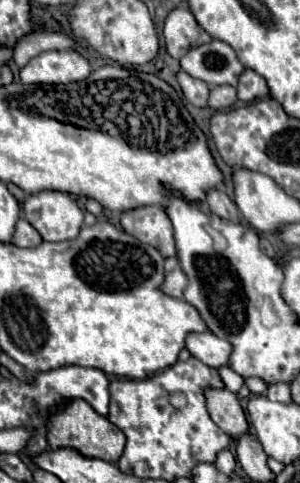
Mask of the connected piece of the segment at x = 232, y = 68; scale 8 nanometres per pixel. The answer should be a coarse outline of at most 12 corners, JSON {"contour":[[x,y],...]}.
{"contour":[[223,41],[191,49],[181,69],[209,87],[237,87],[245,71]]}

